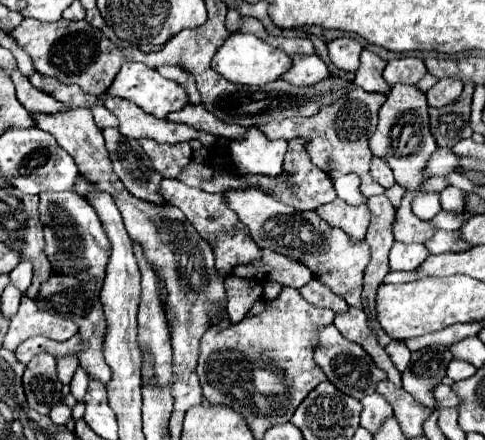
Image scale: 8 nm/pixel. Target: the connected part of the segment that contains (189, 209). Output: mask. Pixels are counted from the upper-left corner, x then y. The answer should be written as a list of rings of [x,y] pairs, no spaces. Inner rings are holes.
[[[163,179],[159,193],[185,213],[203,239],[205,231],[217,231],[217,227],[233,227],[233,223],[237,223],[237,213],[227,205],[223,193],[193,189],[179,179]]]

